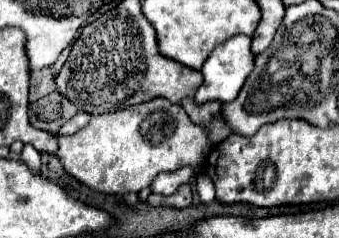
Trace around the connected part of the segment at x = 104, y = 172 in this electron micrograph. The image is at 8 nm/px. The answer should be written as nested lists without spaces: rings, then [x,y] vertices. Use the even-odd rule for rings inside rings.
[[[167,99],[95,115],[75,135],[57,139],[57,157],[63,169],[89,189],[107,195],[139,193],[149,187],[159,173],[173,173],[183,165],[199,165],[203,161],[203,151],[211,147],[205,129],[193,125],[185,109]]]

